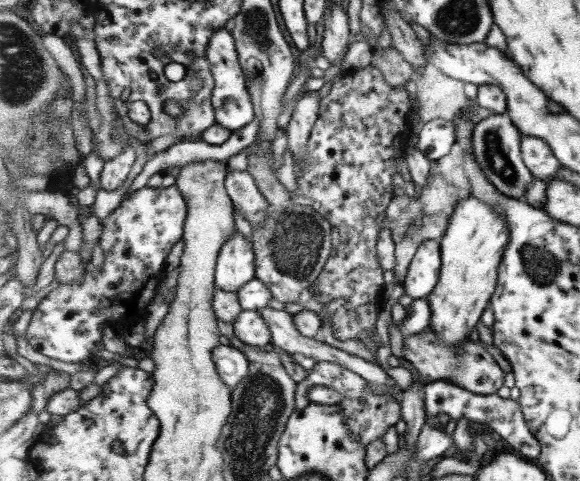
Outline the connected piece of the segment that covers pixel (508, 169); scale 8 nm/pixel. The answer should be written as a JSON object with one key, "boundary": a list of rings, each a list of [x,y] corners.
{"boundary":[[[491,113],[489,117],[475,124],[473,144],[480,168],[497,190],[511,199],[526,201],[529,187],[536,178],[523,160],[521,135],[519,127],[508,113],[507,115]]]}

